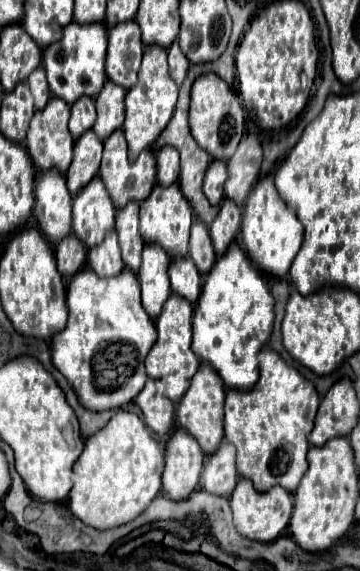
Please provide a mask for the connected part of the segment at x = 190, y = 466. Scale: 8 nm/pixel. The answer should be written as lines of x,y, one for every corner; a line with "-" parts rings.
177,428
165,446
163,494
173,500
187,498
199,484
205,454
189,432

